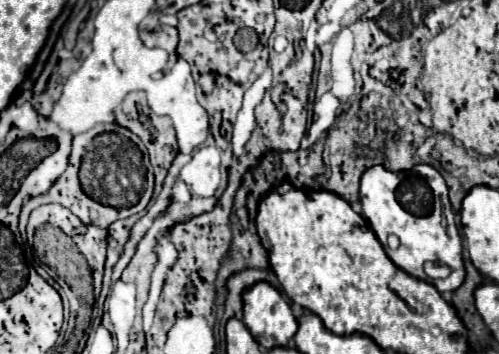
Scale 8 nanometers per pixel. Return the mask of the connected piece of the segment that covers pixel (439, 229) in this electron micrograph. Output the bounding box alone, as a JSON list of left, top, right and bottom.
[360,163,466,293]

